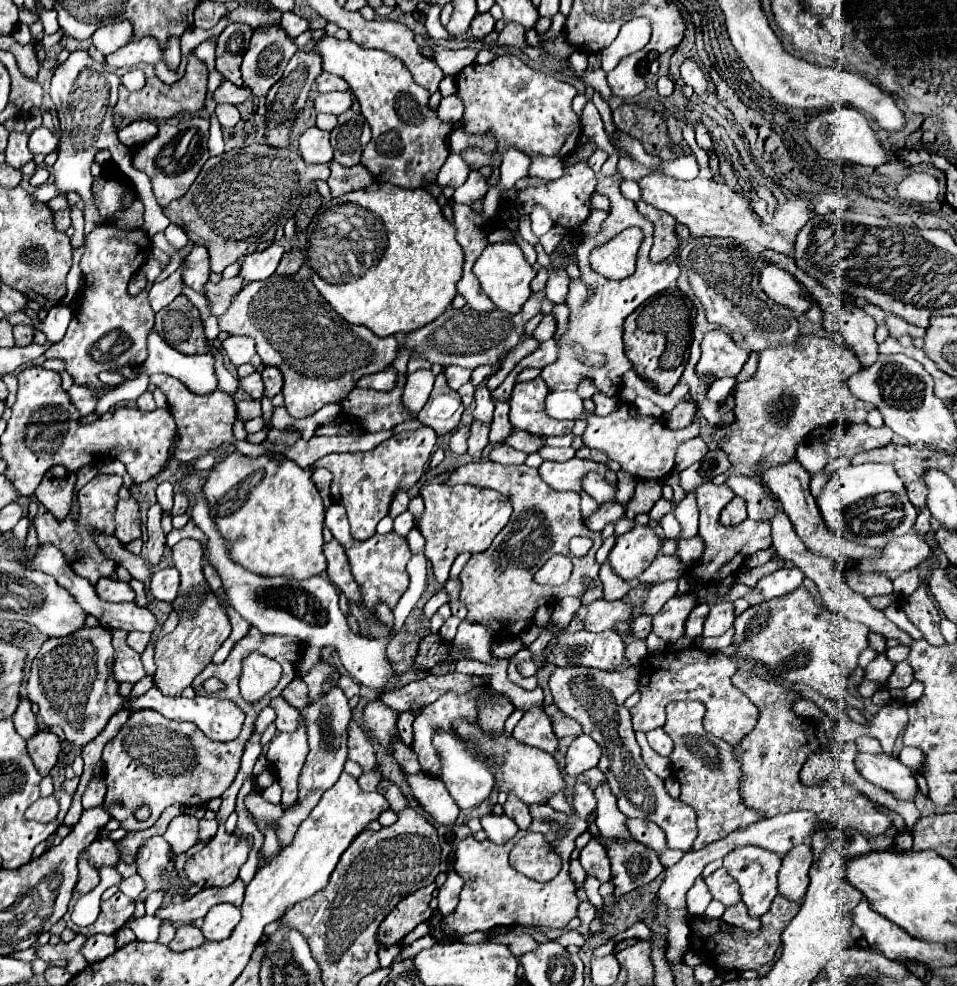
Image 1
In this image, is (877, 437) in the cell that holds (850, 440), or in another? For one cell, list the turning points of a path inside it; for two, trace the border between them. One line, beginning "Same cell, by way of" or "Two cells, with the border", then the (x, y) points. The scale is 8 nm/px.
Same cell, by way of (855, 439)

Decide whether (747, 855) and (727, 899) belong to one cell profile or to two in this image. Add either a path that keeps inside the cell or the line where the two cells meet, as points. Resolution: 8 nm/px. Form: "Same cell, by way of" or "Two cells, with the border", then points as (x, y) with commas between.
Two cells, with the border (704, 878), (714, 873), (717, 869), (727, 870), (728, 874), (732, 875), (733, 879), (739, 882), (742, 900)

